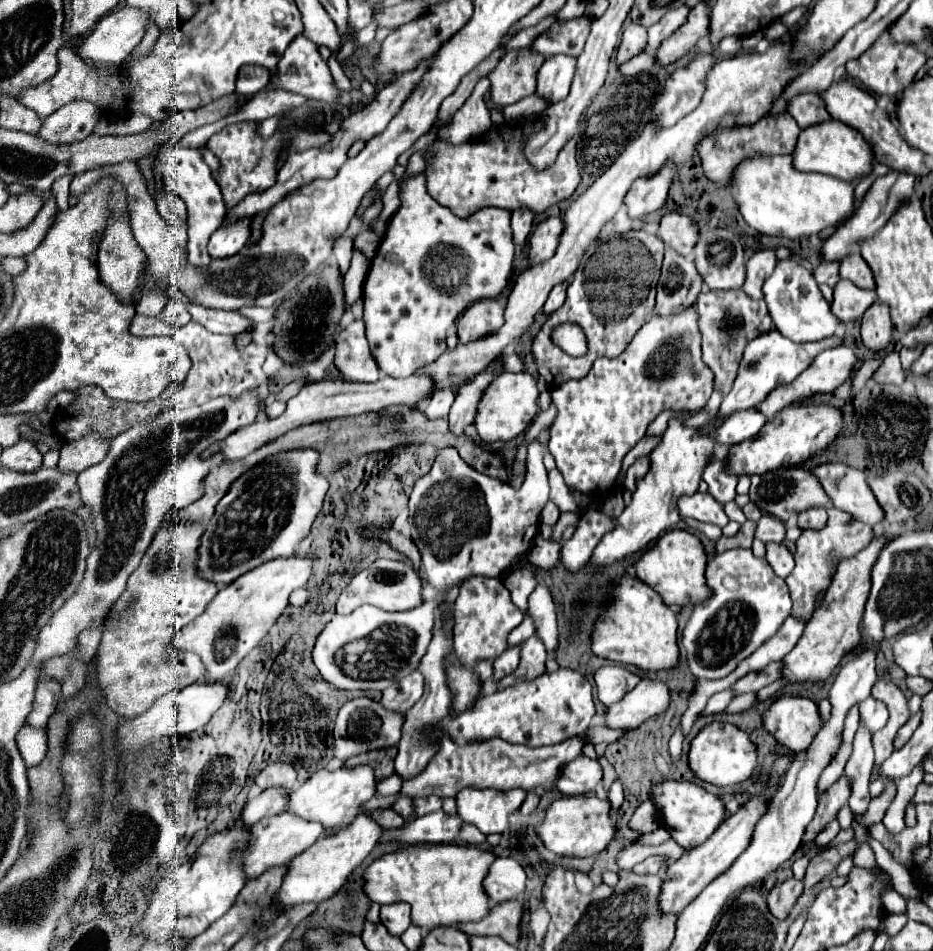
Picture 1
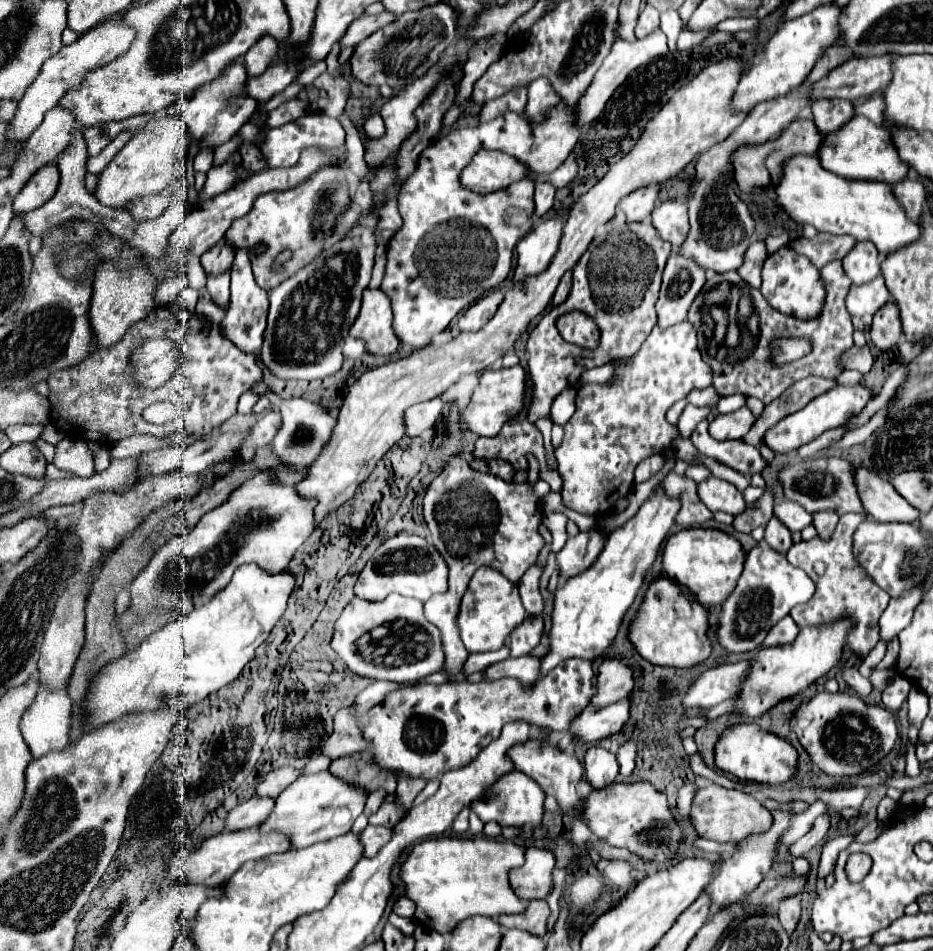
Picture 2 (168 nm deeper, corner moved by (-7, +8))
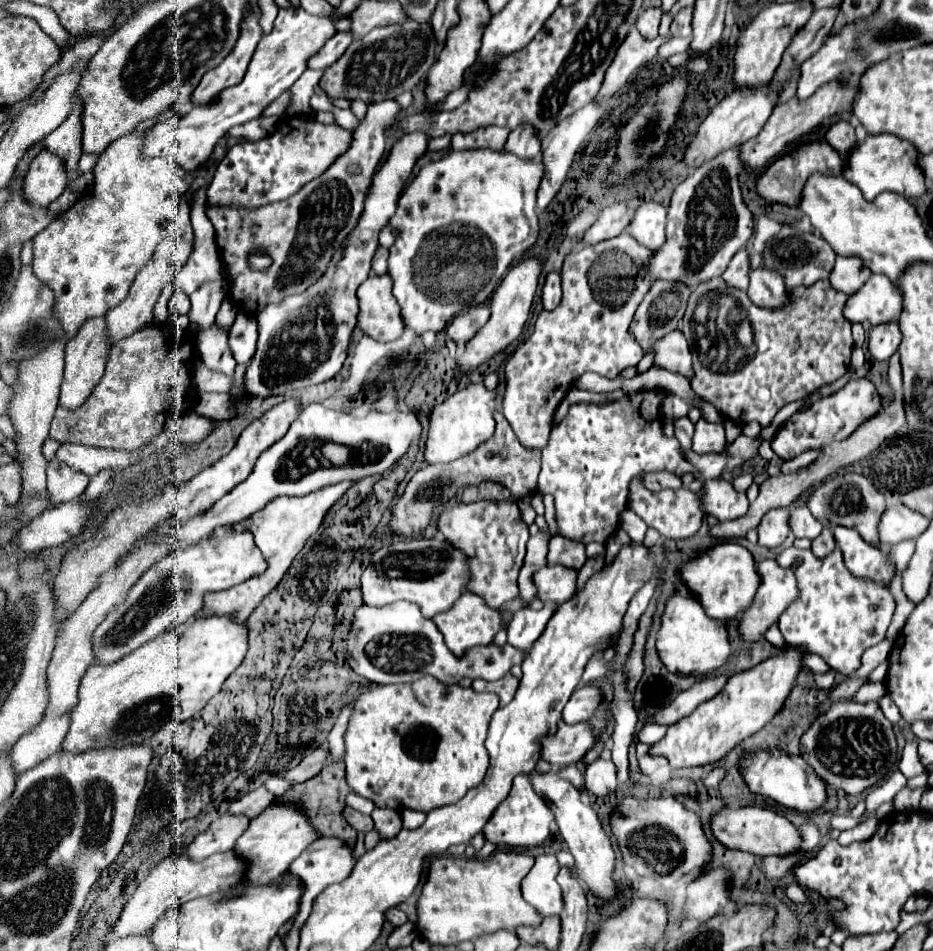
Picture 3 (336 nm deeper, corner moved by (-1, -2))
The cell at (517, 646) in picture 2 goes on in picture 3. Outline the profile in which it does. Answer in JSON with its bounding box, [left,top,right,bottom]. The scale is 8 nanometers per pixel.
[507,603,557,653]

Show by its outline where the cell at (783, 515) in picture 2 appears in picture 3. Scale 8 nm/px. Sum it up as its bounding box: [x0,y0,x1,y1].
[791,507,823,539]

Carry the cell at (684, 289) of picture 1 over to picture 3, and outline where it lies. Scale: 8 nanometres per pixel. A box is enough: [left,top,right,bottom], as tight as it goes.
[631,279,691,353]

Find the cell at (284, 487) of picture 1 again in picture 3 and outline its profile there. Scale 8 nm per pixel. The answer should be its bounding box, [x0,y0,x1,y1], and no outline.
[93,527,267,665]

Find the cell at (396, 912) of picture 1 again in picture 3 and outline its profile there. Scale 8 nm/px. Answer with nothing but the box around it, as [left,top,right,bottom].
[385,907,407,927]

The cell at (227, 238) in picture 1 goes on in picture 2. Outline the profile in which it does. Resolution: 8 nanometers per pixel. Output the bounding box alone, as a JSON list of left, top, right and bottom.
[200,239,237,273]

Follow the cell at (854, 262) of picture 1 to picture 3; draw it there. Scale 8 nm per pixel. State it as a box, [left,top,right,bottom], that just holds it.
[831,257,871,295]

